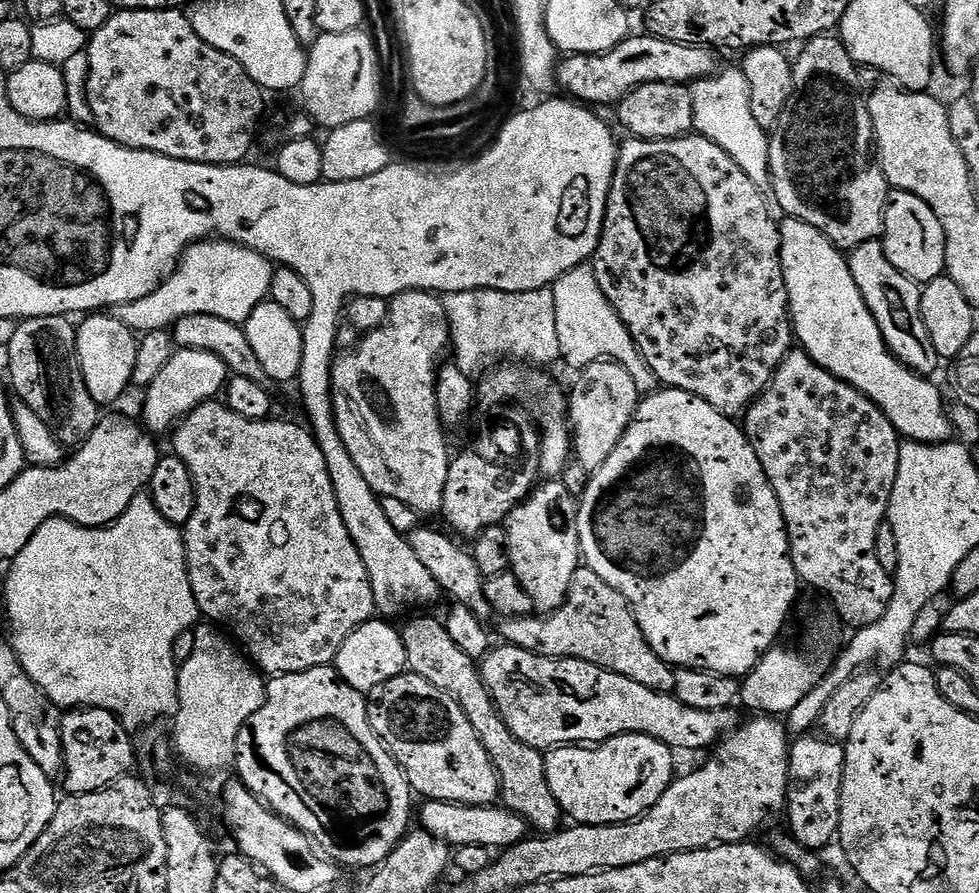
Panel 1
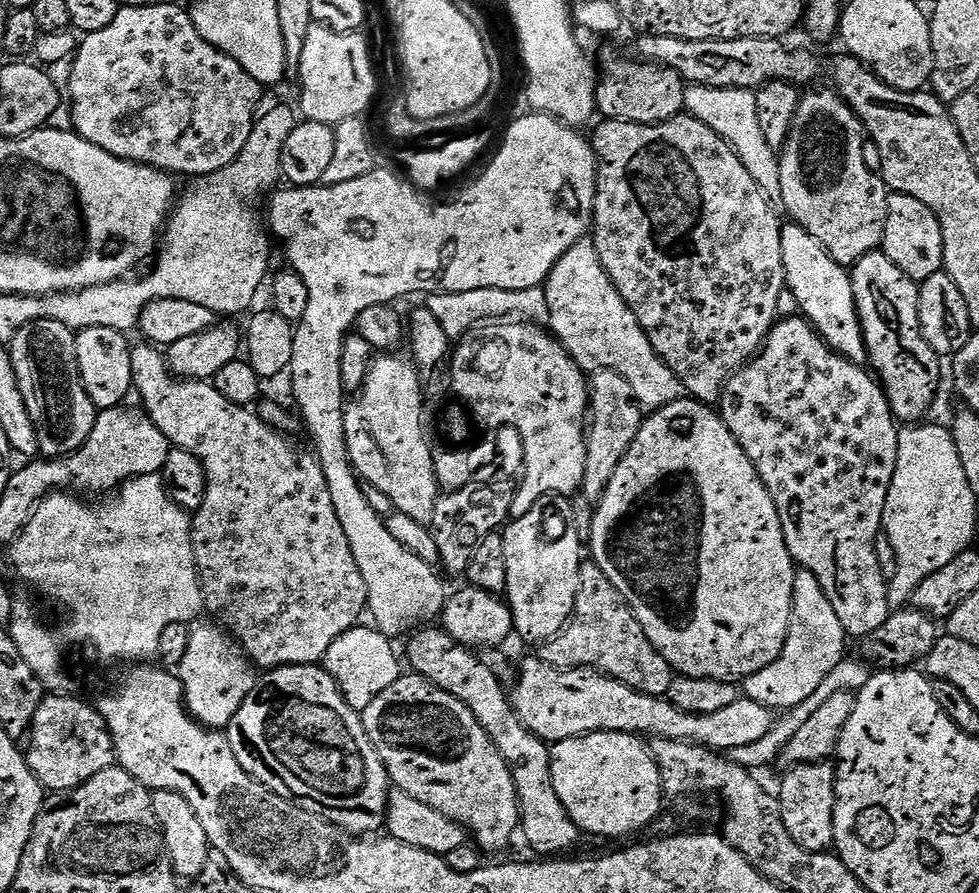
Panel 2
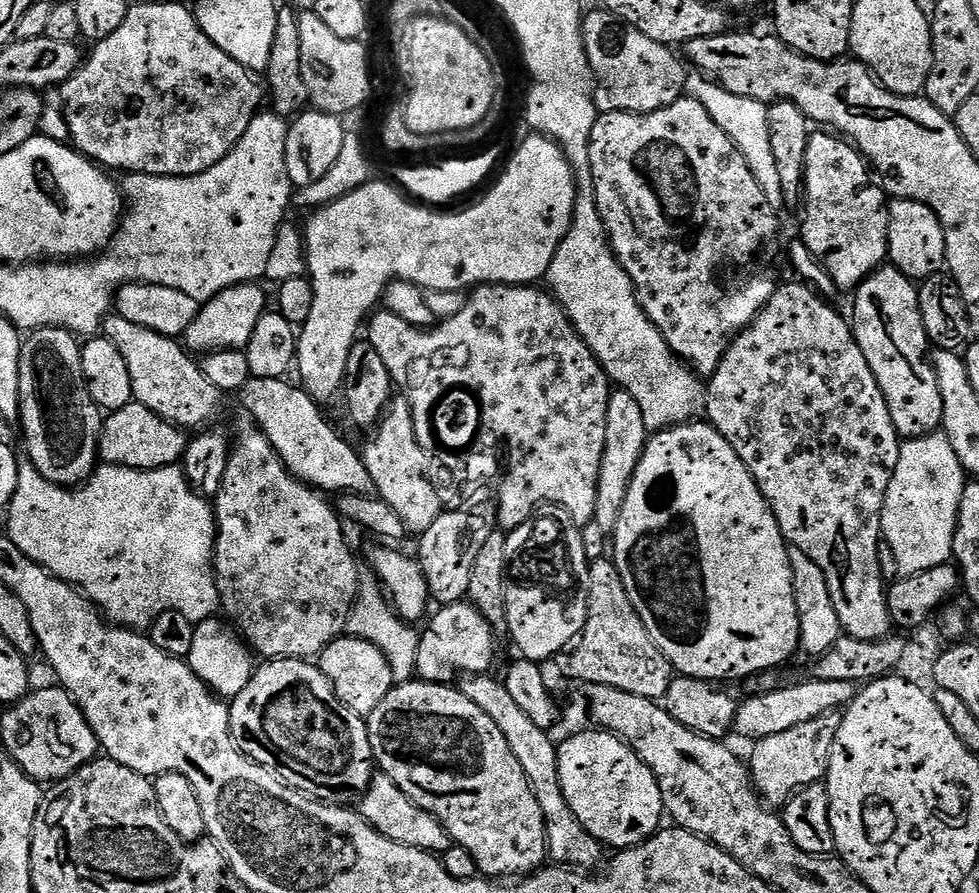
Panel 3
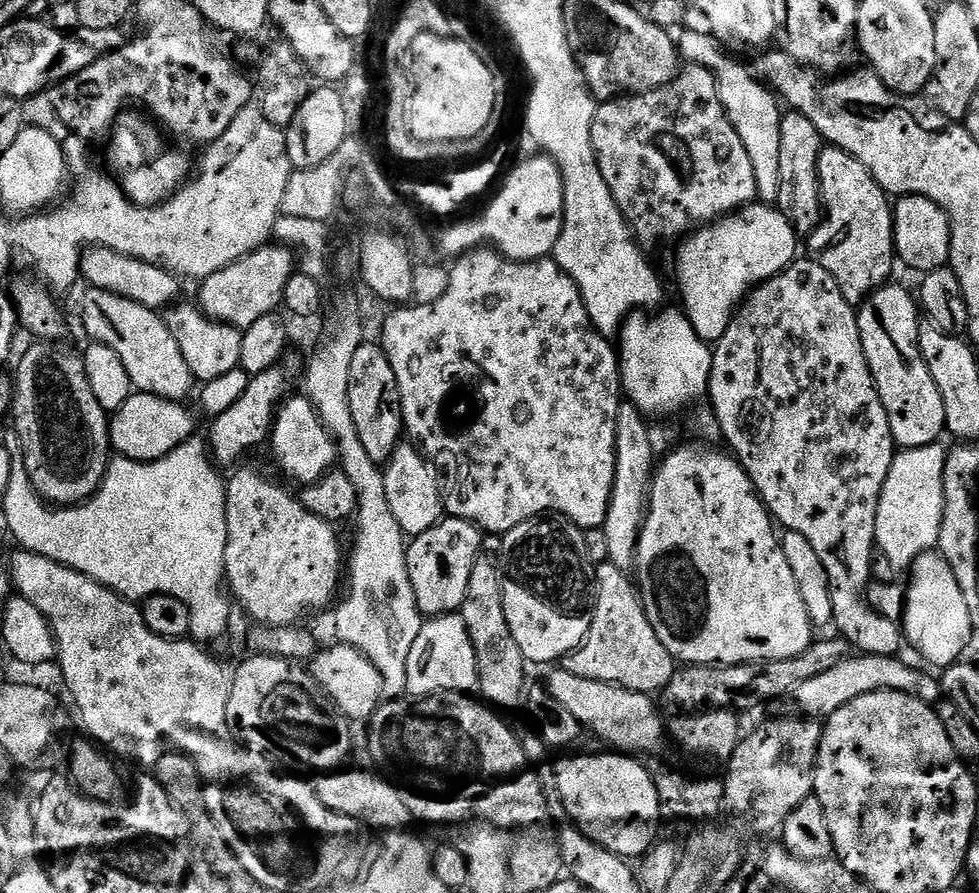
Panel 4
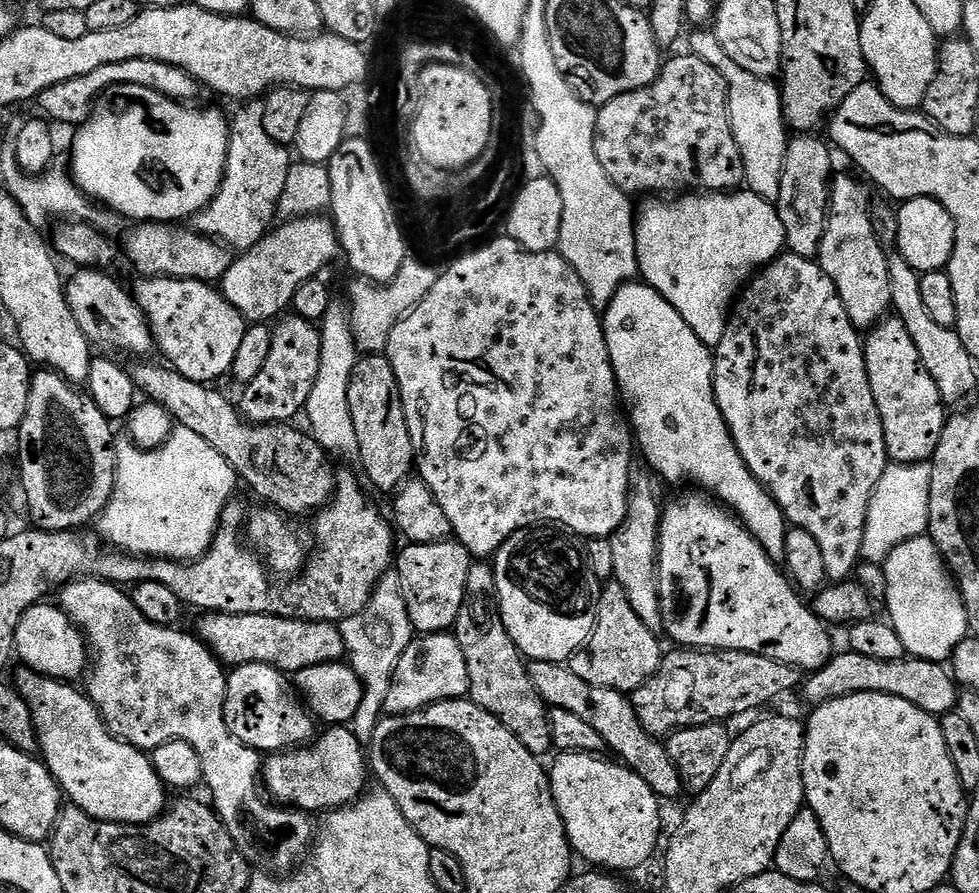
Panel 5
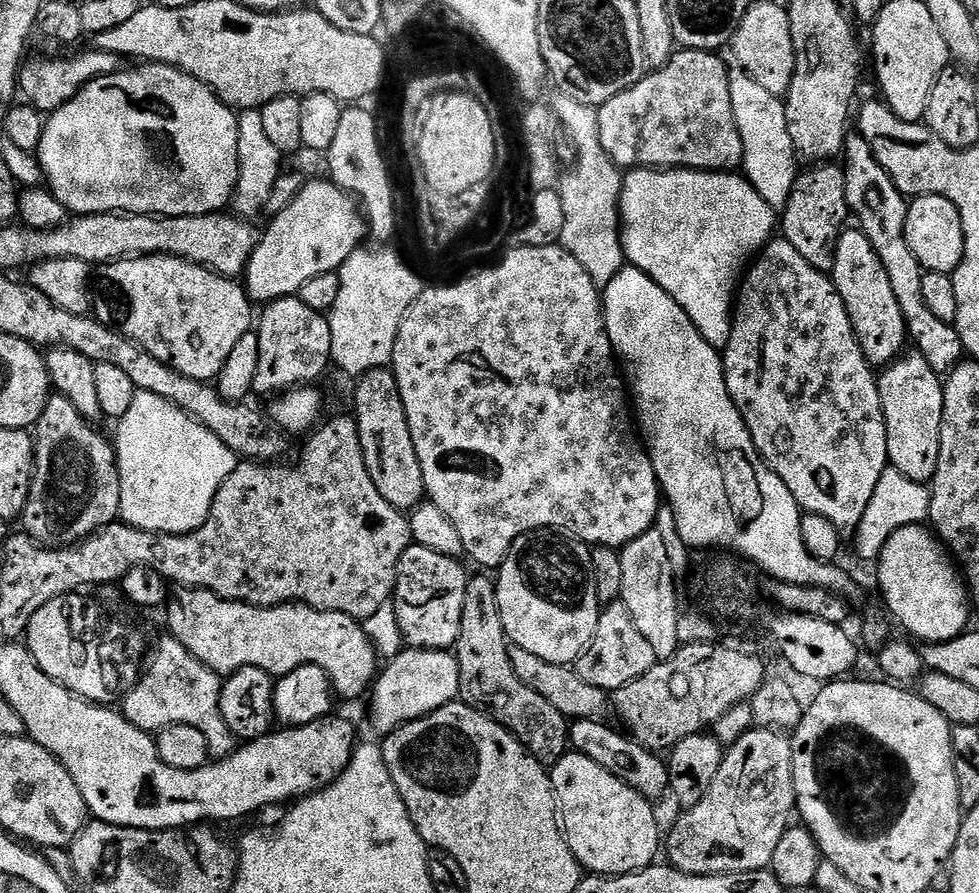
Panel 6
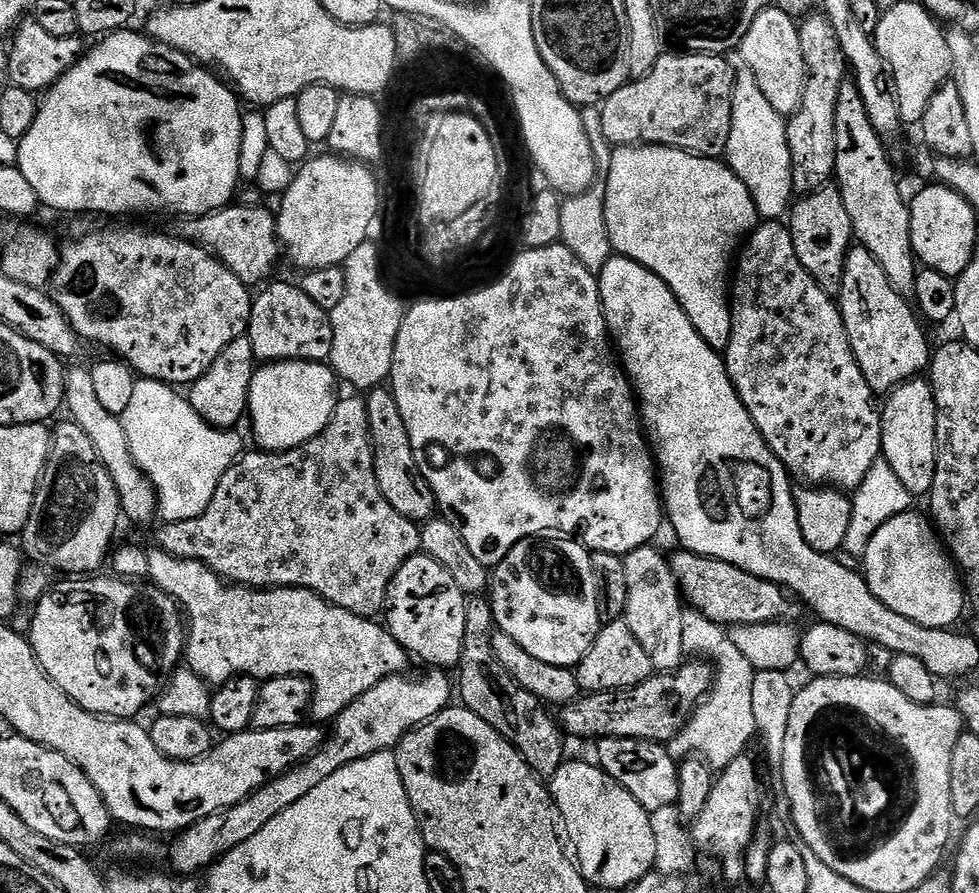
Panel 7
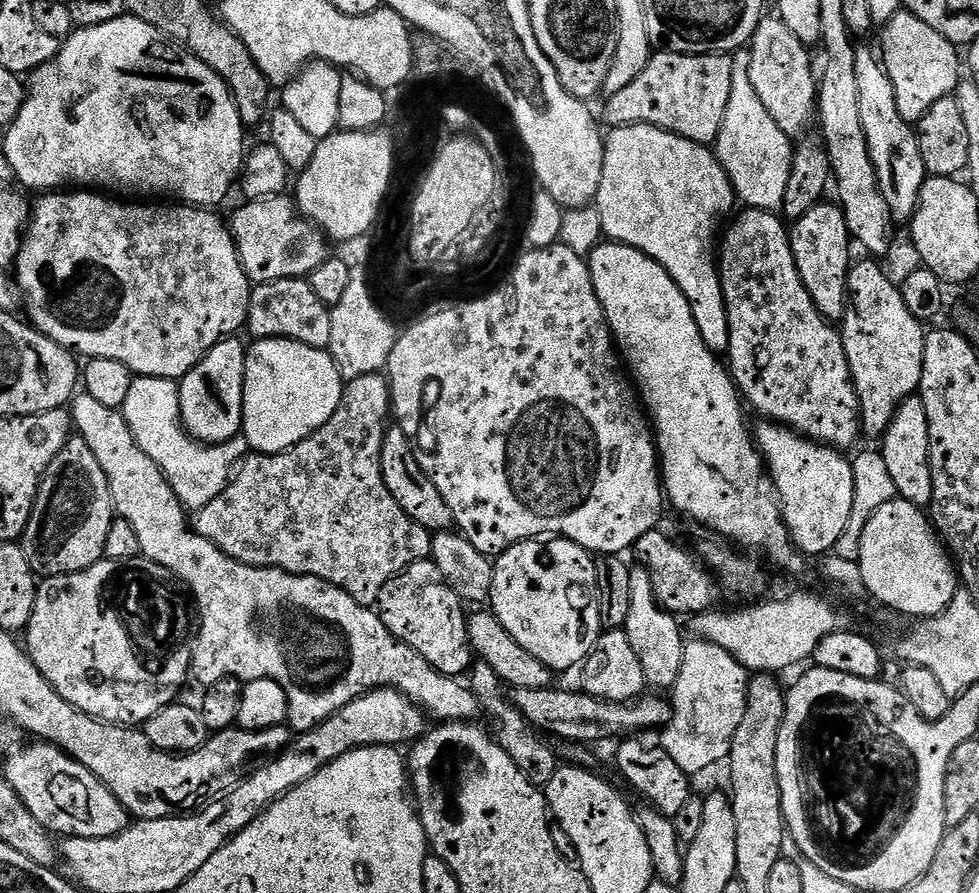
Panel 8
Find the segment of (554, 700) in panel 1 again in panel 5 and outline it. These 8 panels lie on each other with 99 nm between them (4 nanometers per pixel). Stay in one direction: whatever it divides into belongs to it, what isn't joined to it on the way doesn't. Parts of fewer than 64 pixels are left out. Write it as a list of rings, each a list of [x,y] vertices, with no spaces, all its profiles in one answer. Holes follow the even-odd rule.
[[[851,650],[837,651],[828,663],[817,668],[803,681],[803,699],[809,705],[825,704],[839,696],[850,694],[890,694],[902,698],[918,710],[926,710],[937,718],[953,711],[958,704],[958,685],[949,669],[935,660],[905,658],[898,662],[878,662],[878,658],[866,658]]]

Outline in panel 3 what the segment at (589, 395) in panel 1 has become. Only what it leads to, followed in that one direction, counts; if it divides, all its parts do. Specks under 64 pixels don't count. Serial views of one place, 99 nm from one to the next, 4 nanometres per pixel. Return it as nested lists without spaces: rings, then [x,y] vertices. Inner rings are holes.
[[[623,390],[613,391],[608,399],[606,410],[606,450],[602,454],[602,466],[598,470],[598,502],[596,518],[600,531],[613,533],[616,530],[616,519],[622,514],[622,502],[626,502],[626,490],[630,490],[630,482],[634,478],[634,470],[638,470],[638,462],[642,458],[644,448],[650,439],[646,422],[642,422],[642,409],[638,402],[630,398]]]

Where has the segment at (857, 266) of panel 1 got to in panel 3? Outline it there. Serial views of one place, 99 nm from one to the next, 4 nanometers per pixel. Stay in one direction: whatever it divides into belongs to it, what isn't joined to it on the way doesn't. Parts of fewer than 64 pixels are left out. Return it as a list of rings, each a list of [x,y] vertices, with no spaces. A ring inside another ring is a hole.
[[[881,266],[863,280],[854,293],[856,301],[852,304],[850,323],[856,335],[858,346],[862,346],[862,354],[866,354],[866,362],[870,362],[870,370],[886,398],[886,406],[890,410],[890,418],[896,427],[896,433],[902,438],[928,436],[943,425],[942,390],[938,390],[938,378],[934,374],[929,360],[930,341],[920,313],[920,294],[917,285],[903,276],[896,268]]]

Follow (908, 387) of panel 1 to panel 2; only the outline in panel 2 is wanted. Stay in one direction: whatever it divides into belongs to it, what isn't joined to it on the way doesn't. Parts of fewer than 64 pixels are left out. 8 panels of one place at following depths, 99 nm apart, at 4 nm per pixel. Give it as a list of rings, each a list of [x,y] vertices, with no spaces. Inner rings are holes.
[[[788,222],[784,224],[782,230],[782,262],[784,263],[784,282],[790,296],[796,299],[796,304],[804,318],[816,329],[820,335],[834,351],[853,360],[854,363],[863,365],[866,360],[866,349],[864,347],[864,331],[860,325],[860,316],[856,313],[856,303],[854,302],[854,290],[852,289],[852,278],[849,269],[845,265],[834,262],[834,258],[802,226]]]

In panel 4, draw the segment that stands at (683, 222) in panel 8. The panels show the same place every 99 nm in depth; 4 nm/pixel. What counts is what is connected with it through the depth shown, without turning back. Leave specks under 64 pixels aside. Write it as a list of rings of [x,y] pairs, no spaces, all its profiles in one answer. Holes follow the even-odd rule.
[[[753,202],[739,212],[710,224],[697,227],[691,234],[683,237],[680,249],[676,252],[676,284],[680,287],[682,311],[692,323],[692,329],[705,342],[715,342],[726,334],[736,309],[753,288],[766,280],[773,280],[783,268],[789,268],[797,259],[796,231],[780,213],[779,207],[763,202]]]

